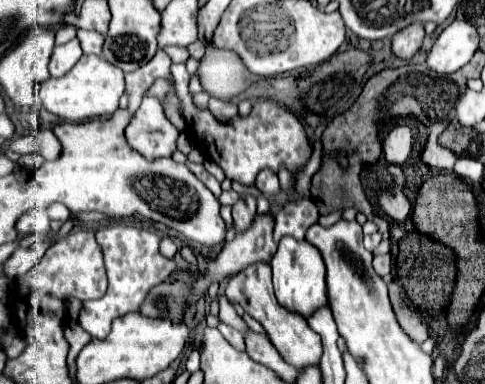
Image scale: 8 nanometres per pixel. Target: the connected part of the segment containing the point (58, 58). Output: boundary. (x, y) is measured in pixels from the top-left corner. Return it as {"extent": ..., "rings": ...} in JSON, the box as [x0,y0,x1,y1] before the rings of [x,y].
{"extent":[50,39,82,77],"rings":[[[72,39],[66,45],[54,47],[54,53],[50,59],[50,75],[52,77],[66,75],[78,63],[80,57],[82,57],[82,49],[80,49],[78,39]]]}

